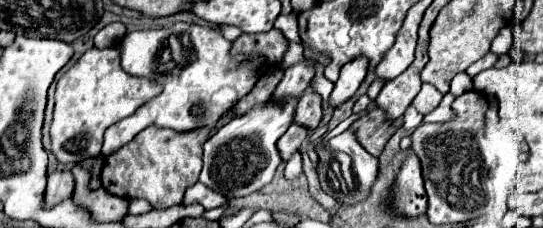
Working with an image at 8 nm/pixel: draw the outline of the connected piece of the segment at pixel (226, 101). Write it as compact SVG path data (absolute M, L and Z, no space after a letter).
M174 23L168 29L142 29L128 33L120 43L122 69L156 81L162 85L162 93L142 105L132 117L118 121L106 131L102 155L108 157L118 151L150 125L174 131L214 125L228 109L248 95L260 79L256 65L244 65L240 57L230 57L228 51L230 41L226 41L220 31L190 23Z

